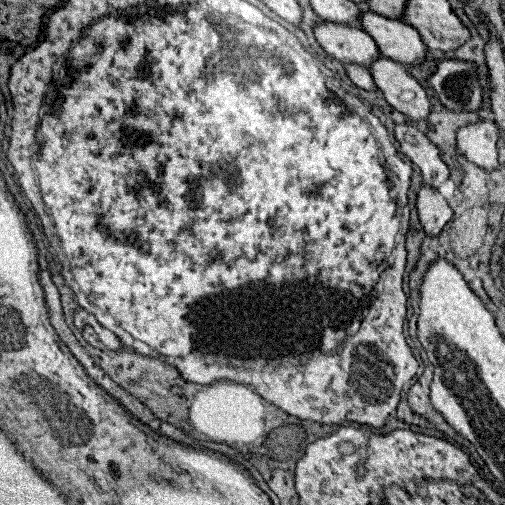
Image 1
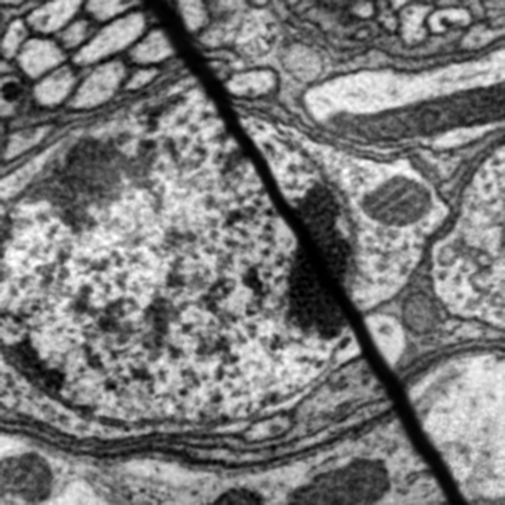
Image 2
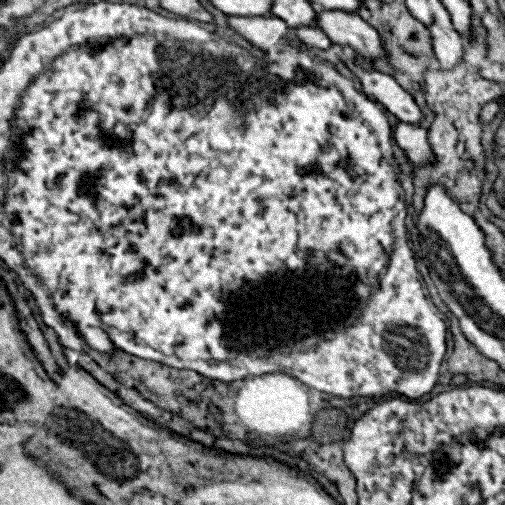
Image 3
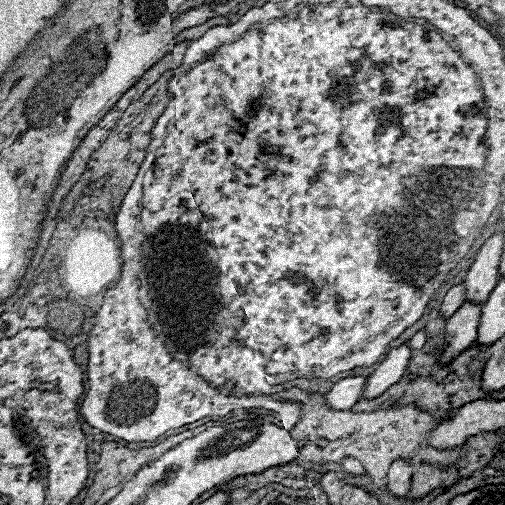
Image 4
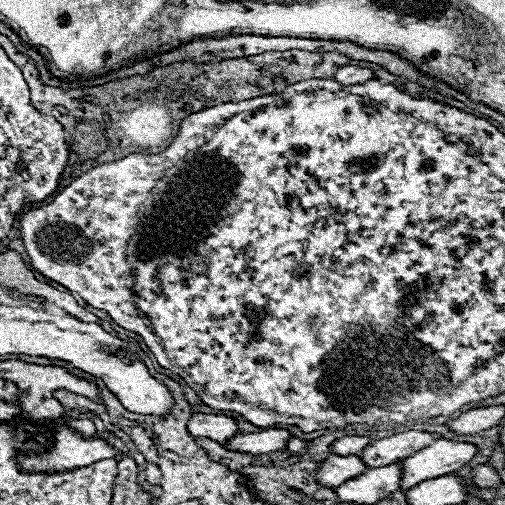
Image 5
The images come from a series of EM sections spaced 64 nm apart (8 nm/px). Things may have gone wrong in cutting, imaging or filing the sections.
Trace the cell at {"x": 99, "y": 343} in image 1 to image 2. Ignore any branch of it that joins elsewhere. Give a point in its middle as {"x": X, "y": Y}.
{"x": 265, "y": 429}

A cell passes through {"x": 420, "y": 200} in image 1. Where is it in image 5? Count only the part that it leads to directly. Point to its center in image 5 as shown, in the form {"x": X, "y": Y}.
{"x": 218, "y": 428}

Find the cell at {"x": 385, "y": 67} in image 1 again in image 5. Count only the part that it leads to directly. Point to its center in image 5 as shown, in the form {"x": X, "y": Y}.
{"x": 335, "y": 469}

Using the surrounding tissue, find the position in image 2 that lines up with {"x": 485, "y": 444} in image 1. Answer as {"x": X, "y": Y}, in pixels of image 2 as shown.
{"x": 504, "y": 116}

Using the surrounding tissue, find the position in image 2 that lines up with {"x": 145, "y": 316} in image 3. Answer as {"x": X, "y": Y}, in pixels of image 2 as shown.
{"x": 262, "y": 382}

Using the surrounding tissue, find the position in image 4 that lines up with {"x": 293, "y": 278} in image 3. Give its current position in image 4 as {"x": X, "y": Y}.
{"x": 216, "y": 295}

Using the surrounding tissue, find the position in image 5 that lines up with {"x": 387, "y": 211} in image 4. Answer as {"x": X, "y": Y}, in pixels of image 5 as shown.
{"x": 364, "y": 339}

